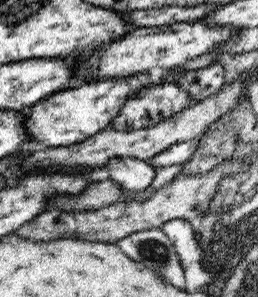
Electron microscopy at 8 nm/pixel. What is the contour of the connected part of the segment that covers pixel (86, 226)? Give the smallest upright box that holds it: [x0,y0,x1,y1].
[16,160,242,243]

